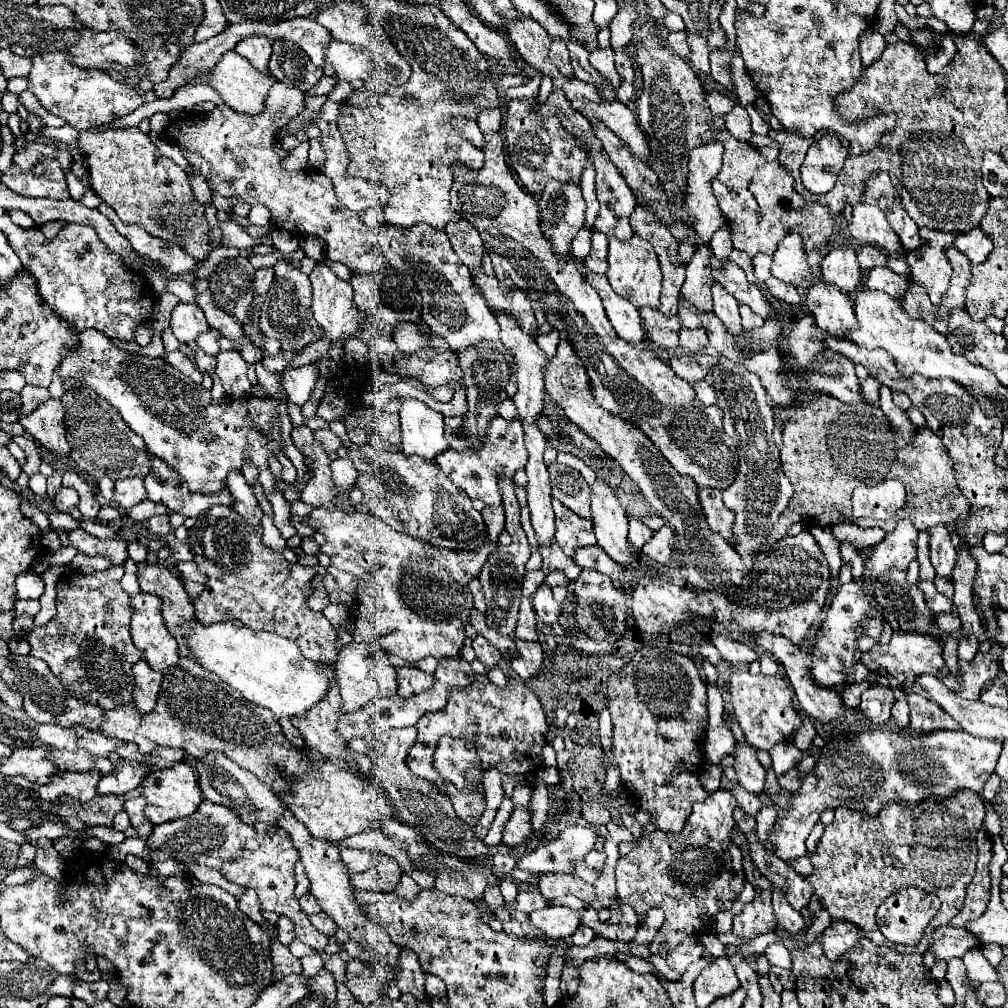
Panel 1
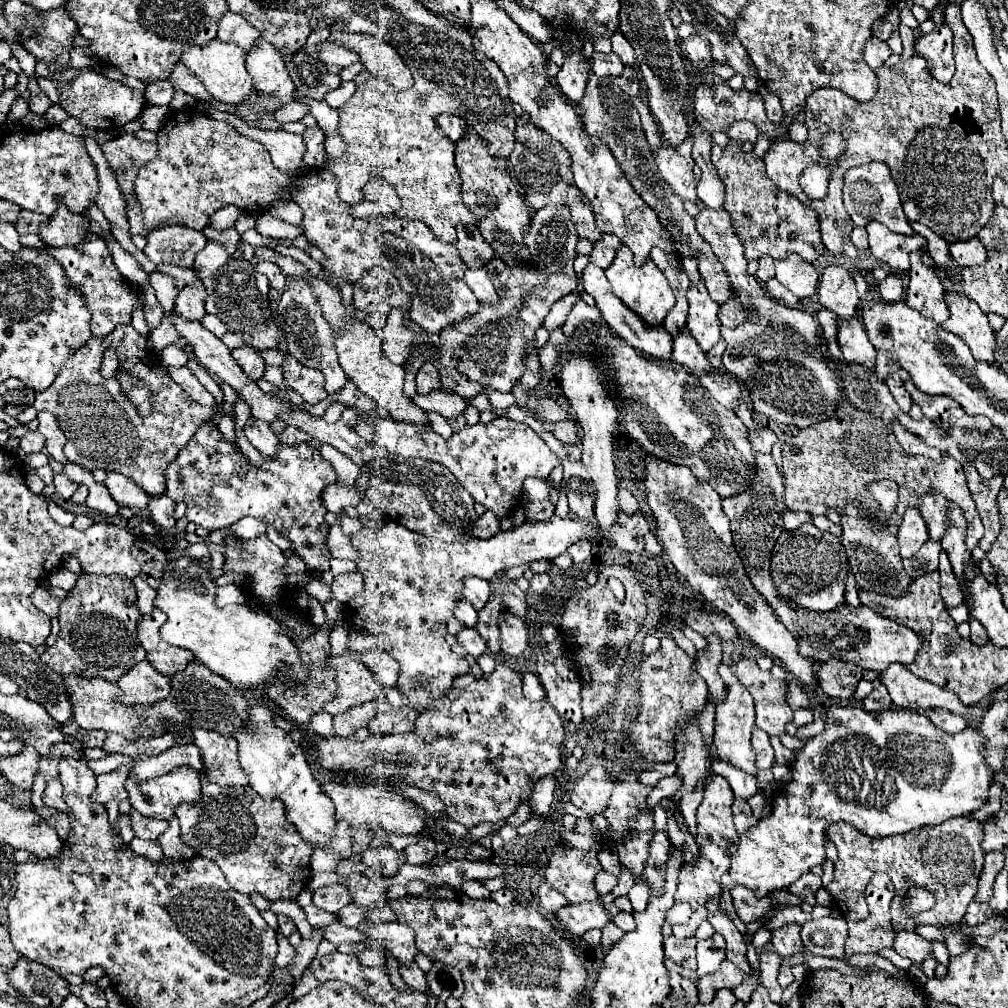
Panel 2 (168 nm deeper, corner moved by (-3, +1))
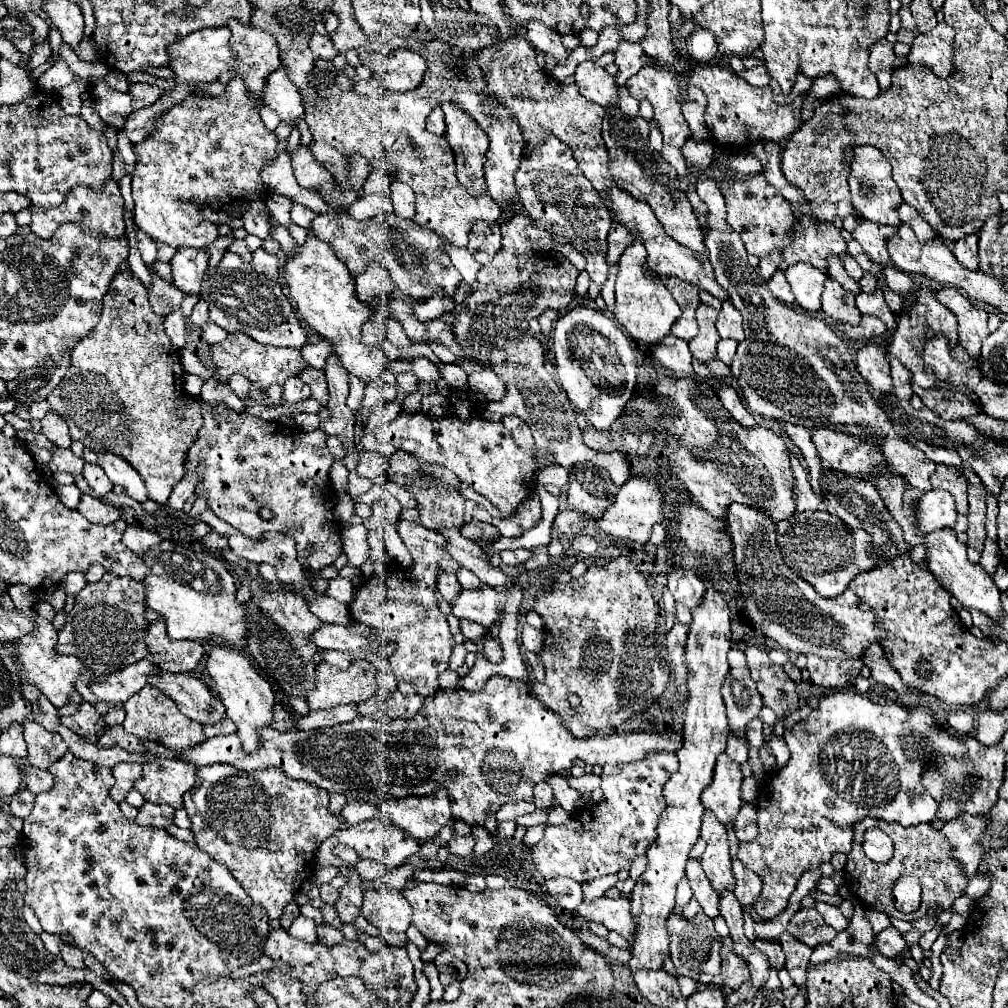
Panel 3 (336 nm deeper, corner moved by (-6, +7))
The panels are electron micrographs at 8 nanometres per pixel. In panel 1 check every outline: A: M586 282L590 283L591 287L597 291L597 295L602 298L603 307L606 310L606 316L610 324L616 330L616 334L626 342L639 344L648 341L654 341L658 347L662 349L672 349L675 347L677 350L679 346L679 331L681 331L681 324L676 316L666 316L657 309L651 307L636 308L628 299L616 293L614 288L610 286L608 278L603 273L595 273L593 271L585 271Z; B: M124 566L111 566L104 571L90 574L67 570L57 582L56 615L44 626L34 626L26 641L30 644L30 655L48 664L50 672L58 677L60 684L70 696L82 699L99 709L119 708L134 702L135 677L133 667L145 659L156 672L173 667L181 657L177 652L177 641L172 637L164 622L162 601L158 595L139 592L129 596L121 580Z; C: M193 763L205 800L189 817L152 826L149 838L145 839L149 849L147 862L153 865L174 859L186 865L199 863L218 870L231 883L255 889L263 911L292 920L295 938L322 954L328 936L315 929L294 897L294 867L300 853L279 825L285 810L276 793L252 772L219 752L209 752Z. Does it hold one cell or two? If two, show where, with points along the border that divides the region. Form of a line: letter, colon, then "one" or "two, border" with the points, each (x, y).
A: two, border (639, 308), (640, 324), (647, 340)
B: two, border (131, 596), (130, 637), (133, 644), (142, 652), (144, 658)
C: two, border (205, 800), (227, 806), (242, 821), (251, 824), (258, 831), (280, 828)

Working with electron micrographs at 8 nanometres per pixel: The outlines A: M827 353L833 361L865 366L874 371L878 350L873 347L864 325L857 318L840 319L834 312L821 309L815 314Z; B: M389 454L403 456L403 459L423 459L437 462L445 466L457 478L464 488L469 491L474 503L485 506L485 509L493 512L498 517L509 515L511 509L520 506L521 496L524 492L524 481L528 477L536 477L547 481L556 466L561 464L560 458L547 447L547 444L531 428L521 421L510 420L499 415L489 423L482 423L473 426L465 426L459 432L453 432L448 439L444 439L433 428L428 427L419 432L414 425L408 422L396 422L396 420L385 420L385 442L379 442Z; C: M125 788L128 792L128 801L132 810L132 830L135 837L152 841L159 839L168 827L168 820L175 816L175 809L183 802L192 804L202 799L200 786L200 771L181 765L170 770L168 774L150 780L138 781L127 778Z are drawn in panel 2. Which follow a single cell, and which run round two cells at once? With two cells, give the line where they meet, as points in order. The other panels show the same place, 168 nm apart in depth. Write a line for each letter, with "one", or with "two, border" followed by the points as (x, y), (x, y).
A: two, border (840, 319), (837, 326), (837, 345), (843, 359)
B: one
C: two, border (132, 809), (137, 809), (148, 817), (157, 817), (167, 821)

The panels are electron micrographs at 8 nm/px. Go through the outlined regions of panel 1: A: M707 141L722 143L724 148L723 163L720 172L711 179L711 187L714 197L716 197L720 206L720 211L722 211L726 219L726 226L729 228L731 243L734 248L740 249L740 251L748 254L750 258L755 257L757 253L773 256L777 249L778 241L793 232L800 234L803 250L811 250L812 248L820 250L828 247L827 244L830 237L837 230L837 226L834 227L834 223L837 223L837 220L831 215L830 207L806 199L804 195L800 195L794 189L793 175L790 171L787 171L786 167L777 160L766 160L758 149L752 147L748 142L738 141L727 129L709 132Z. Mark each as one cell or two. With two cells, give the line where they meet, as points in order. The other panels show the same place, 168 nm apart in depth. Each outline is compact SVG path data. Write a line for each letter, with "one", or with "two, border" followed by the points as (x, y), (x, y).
A: one

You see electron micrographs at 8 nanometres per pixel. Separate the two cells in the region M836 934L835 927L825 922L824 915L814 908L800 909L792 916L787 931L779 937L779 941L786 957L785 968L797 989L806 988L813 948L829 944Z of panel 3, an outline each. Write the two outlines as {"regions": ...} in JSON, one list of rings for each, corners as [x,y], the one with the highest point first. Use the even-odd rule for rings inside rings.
{"regions":[[[[803,908],[796,912],[790,919],[787,931],[812,949],[829,944],[838,934],[835,927],[825,922],[824,915],[814,908]]],[[[785,931],[779,937],[782,950],[786,957],[785,968],[797,989],[804,989],[807,985],[807,969],[813,949]]]]}

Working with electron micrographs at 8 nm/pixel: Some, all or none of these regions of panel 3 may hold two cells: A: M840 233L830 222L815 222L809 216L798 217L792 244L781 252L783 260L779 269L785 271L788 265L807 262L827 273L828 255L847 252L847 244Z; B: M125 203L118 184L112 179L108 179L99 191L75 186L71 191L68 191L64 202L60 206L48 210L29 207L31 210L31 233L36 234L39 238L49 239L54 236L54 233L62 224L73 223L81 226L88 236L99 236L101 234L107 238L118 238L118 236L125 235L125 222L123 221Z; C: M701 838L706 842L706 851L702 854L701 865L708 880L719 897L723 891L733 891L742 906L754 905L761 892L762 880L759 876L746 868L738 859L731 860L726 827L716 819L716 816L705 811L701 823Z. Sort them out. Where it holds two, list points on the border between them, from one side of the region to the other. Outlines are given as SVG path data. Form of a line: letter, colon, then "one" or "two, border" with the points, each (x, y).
A: one
B: one
C: two, border (732, 860), (731, 871), (735, 880), (733, 890)

